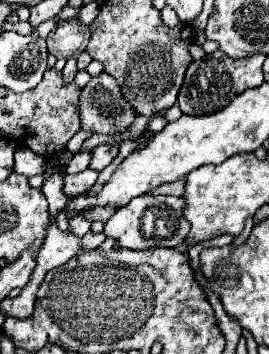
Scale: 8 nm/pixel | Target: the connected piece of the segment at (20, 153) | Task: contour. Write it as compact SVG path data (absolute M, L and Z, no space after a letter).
M18 148L16 150L16 172L32 177L34 175L42 175L46 168L46 160L42 160L40 154L30 152L28 148Z

